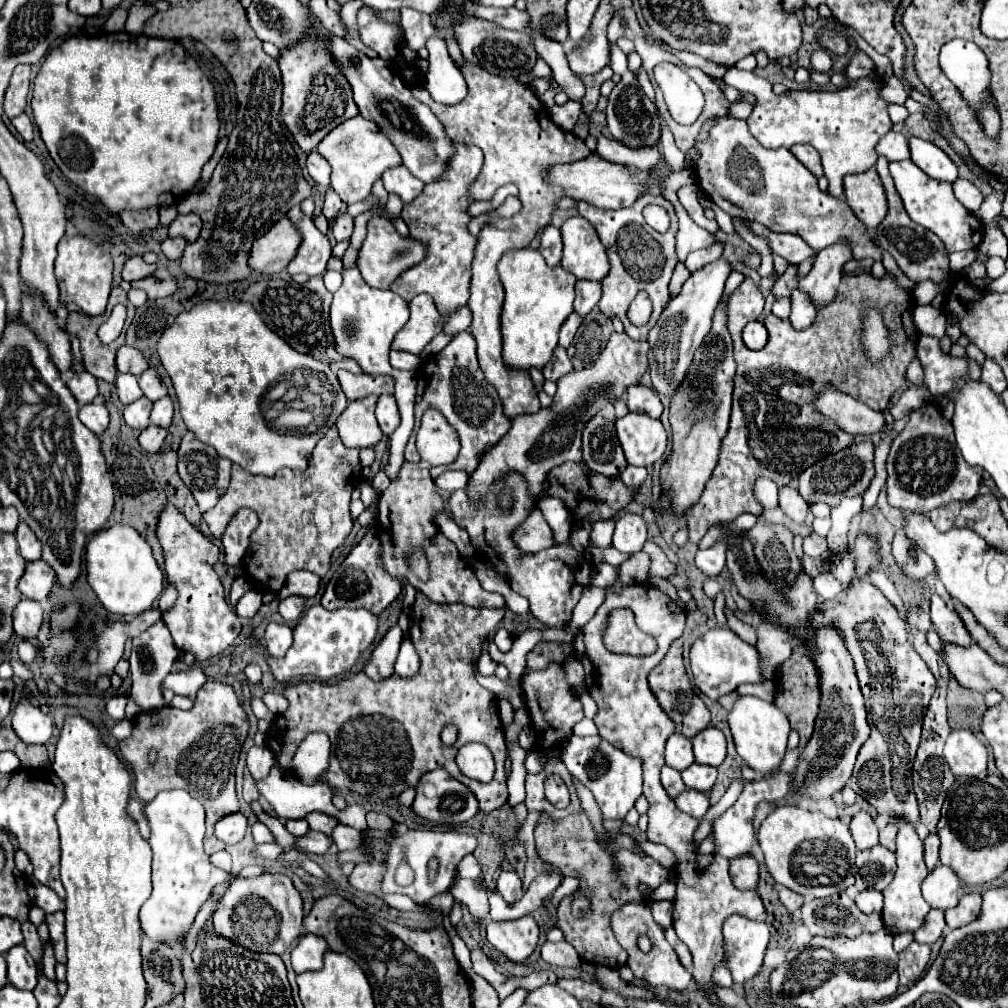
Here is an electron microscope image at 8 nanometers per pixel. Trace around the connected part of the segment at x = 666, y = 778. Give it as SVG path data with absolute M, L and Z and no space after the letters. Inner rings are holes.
M668 765L662 767L662 785L664 785L664 789L666 789L666 793L670 797L676 797L686 789L686 785L684 785L684 781L680 777L680 771L676 771L676 769L668 767Z

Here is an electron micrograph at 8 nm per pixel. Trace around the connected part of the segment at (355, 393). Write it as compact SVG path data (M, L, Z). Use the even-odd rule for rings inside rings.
M346 369L336 371L340 387L348 401L362 399L366 395L382 395L394 393L394 377L392 375L354 375Z

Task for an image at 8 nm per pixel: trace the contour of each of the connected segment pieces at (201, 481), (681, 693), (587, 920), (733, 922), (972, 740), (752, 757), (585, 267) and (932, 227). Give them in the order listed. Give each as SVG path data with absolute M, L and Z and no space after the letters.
M186 431L186 435L182 437L180 449L178 449L178 473L182 477L182 481L190 487L190 491L194 493L200 511L208 511L216 505L216 501L224 495L224 491L228 489L230 483L230 467L232 463L228 459L218 457L216 449L210 445L204 445L202 441L198 441L194 437L194 433Z
M676 639L666 657L662 659L660 665L656 665L650 675L648 675L648 683L650 683L650 689L654 691L654 695L658 697L662 709L668 713L668 717L676 723L676 727L680 729L680 733L684 737L694 737L698 731L706 729L710 725L710 709L704 705L704 701L694 693L690 681L688 681L688 675L686 675L686 669L684 669L684 661L682 661L682 639Z
M580 809L576 811L576 815L568 815L564 819L556 819L556 823L552 823L552 815L538 815L538 823L536 823L536 829L534 829L534 835L536 835L536 851L540 855L540 859L544 863L548 863L550 867L558 869L564 877L578 877L580 879L580 887L576 889L576 893L582 893L586 897L590 897L590 907L580 915L580 917L574 917L572 915L572 895L570 897L564 897L560 907L558 907L558 927L564 931L566 935L566 941L578 951L578 955L588 961L588 963L596 963L596 965L606 965L606 967L622 967L626 965L628 961L628 953L624 951L624 947L620 947L618 939L614 937L614 931L612 931L612 915L624 905L624 903L644 903L644 905L650 905L650 901L646 899L642 887L646 887L648 891L654 891L660 883L669 878L669 871L664 869L658 861L654 861L652 857L648 857L642 849L640 849L640 843L632 837L632 835L626 835L626 833L612 833L608 841L600 841L598 839L598 833L592 825L592 821L588 819L586 811Z
M730 915L724 921L724 951L726 965L736 985L752 979L760 967L768 945L768 925L764 921L752 921L740 915Z
M954 729L944 747L944 759L956 777L976 777L986 771L986 747L968 729Z
M740 695L728 713L728 727L732 731L736 753L756 773L766 775L766 773L772 773L780 765L786 751L790 725L788 725L788 717L774 703L754 697L754 695Z
M570 217L562 223L564 253L560 265L576 279L602 281L610 269L606 249L594 227L584 217Z
M910 159L908 161L896 161L890 163L890 175L894 179L896 191L902 197L904 209L908 211L910 219L928 231L936 233L940 241L944 243L948 253L954 251L970 251L978 249L984 237L984 223L976 215L972 215L952 193L952 185L946 181L930 179L924 171L920 171Z

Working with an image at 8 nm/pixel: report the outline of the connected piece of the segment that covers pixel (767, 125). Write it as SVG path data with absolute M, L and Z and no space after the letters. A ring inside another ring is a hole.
M730 67L728 73L724 75L724 83L736 87L738 91L750 93L756 97L756 107L748 117L748 129L752 131L754 139L768 149L778 149L778 147L786 147L790 149L796 143L808 143L812 145L820 157L822 157L822 167L824 167L824 177L828 179L828 193L832 197L842 197L844 189L842 189L842 177L848 173L864 173L870 167L874 167L878 155L874 153L874 145L878 143L878 139L888 133L892 129L892 121L888 117L888 103L880 97L880 89L882 89L882 79L878 77L876 71L872 71L866 77L860 79L848 79L848 85L838 89L838 91L786 91L782 95L774 95L770 91L770 83L764 77L754 75L752 71L740 71L736 67Z

